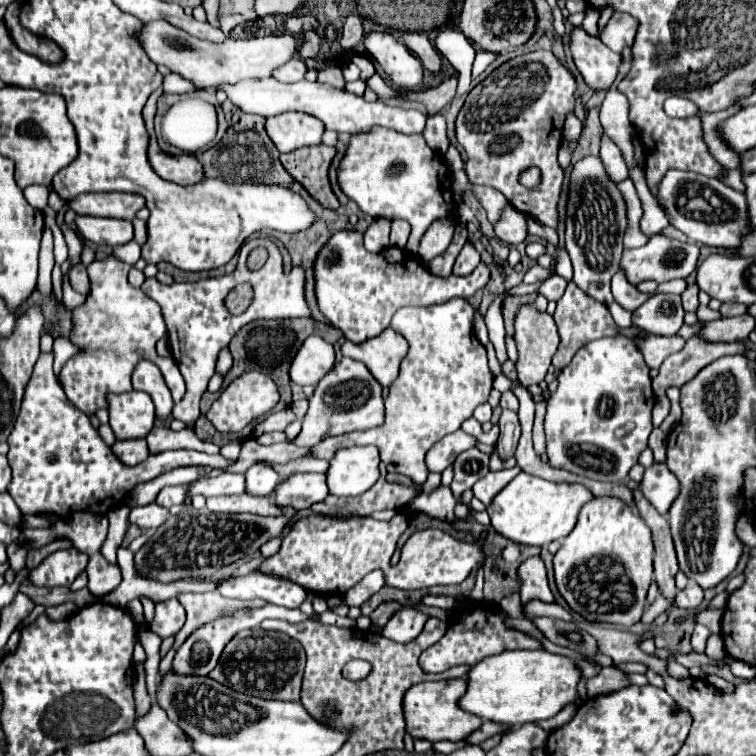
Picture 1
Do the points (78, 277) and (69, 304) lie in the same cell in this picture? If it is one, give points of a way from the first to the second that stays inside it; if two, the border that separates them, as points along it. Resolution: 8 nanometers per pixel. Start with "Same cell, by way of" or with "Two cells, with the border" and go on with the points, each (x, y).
Two cells, with the border (67, 276), (67, 279), (70, 281), (70, 286), (76, 292), (82, 293), (83, 295), (87, 295)

